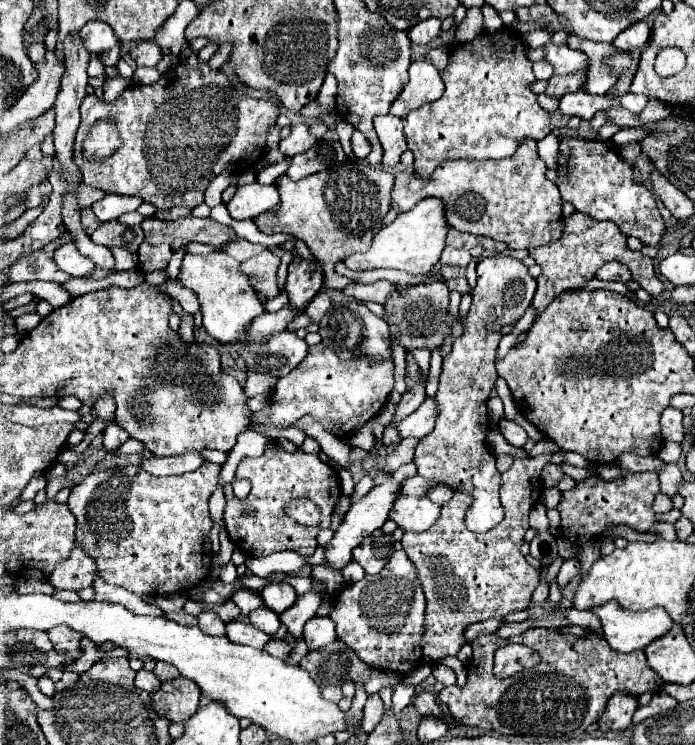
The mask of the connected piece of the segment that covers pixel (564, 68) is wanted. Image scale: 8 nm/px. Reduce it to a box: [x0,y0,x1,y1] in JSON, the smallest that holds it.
[545,44,587,74]

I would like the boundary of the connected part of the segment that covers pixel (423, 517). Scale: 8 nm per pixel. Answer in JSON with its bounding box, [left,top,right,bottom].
[389,496,441,530]

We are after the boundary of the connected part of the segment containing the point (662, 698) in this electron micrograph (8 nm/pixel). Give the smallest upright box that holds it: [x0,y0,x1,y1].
[633,690,677,724]

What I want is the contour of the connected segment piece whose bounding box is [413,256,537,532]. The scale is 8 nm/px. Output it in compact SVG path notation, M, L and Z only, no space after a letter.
M491 256L477 262L477 286L473 288L473 304L465 316L465 330L453 342L449 358L443 360L443 372L437 392L439 416L435 430L427 434L415 448L415 464L419 476L435 480L457 492L471 492L473 504L467 510L465 524L471 532L487 532L503 520L503 506L499 502L501 474L495 468L485 434L489 428L487 400L497 380L495 352L502 338L501 328L515 324L529 308L537 282L529 276L527 266L511 256Z

